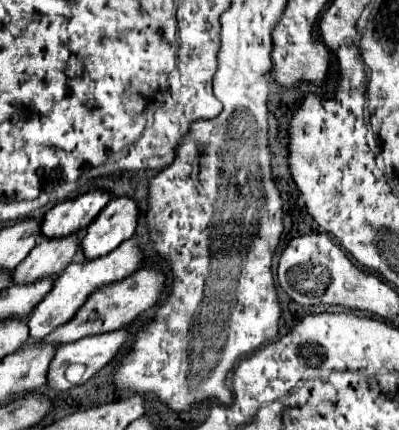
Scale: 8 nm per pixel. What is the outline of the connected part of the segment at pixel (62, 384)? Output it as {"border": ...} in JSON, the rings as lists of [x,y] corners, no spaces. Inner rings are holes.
{"border":[[[130,326],[114,330],[110,334],[96,334],[82,338],[82,342],[70,342],[70,346],[60,346],[48,370],[48,386],[56,390],[68,390],[72,382],[66,378],[66,368],[70,364],[84,364],[86,372],[80,382],[86,382],[90,376],[100,372],[106,364],[114,360],[120,348],[130,338]]]}

